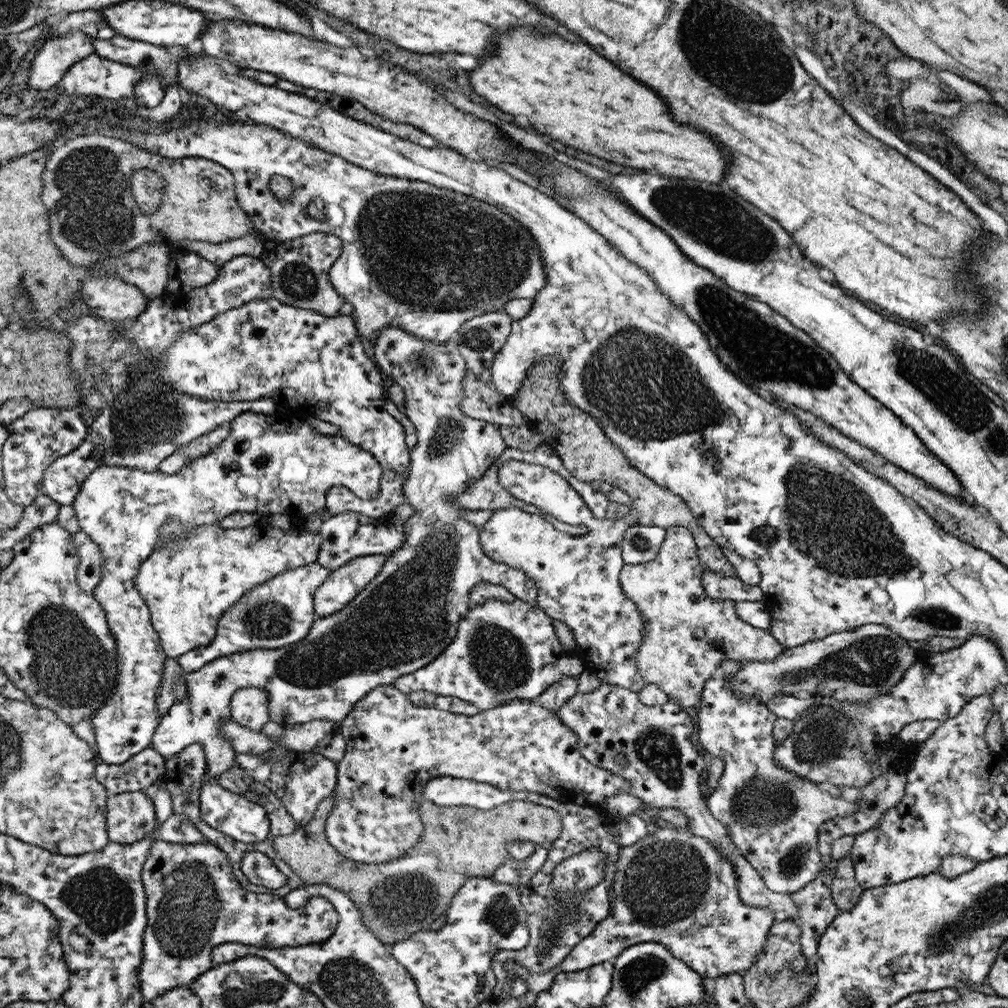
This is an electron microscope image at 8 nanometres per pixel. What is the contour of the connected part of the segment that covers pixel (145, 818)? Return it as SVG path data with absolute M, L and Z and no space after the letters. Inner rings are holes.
M142 791L109 795L108 827L111 842L133 844L153 835L157 812L153 799Z

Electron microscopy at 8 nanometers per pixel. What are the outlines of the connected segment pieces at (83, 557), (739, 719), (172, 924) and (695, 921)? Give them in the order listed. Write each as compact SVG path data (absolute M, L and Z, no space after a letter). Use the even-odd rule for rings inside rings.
M82 531L72 535L72 544L76 546L76 556L80 558L76 584L80 586L80 590L92 593L100 583L104 569L104 556L100 552L100 546Z
M721 672L707 679L702 689L697 716L698 741L700 745L702 744L702 750L709 752L714 759L722 759L722 761L724 761L724 770L719 778L718 786L711 789L711 792L707 795L706 805L708 805L710 813L712 813L712 817L716 817L716 820L719 820L720 823L726 826L731 842L736 846L741 856L758 872L758 875L763 879L764 885L768 889L772 892L788 893L789 895L802 890L802 888L805 888L812 882L823 868L825 868L824 855L818 851L818 831L820 830L820 825L834 817L844 817L844 815L854 813L854 811L858 809L858 804L845 800L840 793L835 794L835 791L832 791L832 788L828 785L808 782L808 780L804 780L802 776L796 776L794 772L788 772L788 770L784 770L782 766L778 766L778 762L774 760L774 749L776 749L779 743L776 742L773 735L774 721L778 716L766 707L766 703L756 702L756 700L746 700L746 698L738 700L738 698L734 696L734 692L728 688L726 677Z
M155 840L150 845L148 859L141 871L145 892L150 892L150 932L145 932L142 944L141 978L142 997L148 1006L158 998L178 987L187 987L213 968L213 948L228 943L242 943L260 948L280 948L314 944L325 941L334 934L340 922L333 902L322 895L314 896L302 908L288 908L282 897L258 894L241 885L233 872L229 856L218 845L207 842L196 844L171 844Z
M652 826L648 835L640 838L636 845L621 848L615 865L617 870L612 886L610 913L570 950L570 954L559 965L563 972L584 970L594 964L614 960L634 944L658 942L711 982L722 974L742 975L764 949L768 929L775 922L777 912L742 903L735 864L722 858L721 852L706 838L694 835L686 827Z

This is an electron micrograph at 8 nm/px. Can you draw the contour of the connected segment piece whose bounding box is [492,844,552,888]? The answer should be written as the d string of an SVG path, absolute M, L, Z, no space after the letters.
M537 845L534 853L524 860L508 858L493 873L492 878L499 884L511 884L519 888L527 887L531 878L541 869L548 859L548 852L551 845Z

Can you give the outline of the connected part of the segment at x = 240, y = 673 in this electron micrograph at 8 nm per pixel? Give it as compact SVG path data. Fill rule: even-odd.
M392 326L392 328L382 330L380 336L369 345L371 347L371 354L374 355L375 360L378 360L378 365L381 366L382 372L386 373L386 375L392 375L394 381L404 389L404 394L406 395L406 409L404 408L402 410L406 413L408 419L414 424L417 433L416 446L410 451L408 478L406 478L404 486L402 486L402 491L407 497L409 504L416 510L404 526L401 526L404 535L406 535L404 544L402 544L398 550L394 550L394 552L390 552L390 554L387 555L386 562L384 563L384 566L382 566L381 574L378 575L373 582L370 582L368 586L364 587L360 594L358 594L348 606L333 615L316 618L312 630L300 643L277 649L258 649L254 651L234 653L233 655L218 658L213 660L213 662L205 664L201 670L186 674L184 679L186 679L188 696L186 696L184 700L175 700L166 715L164 715L163 721L158 726L158 730L154 732L152 748L156 750L158 754L162 754L164 758L172 758L172 756L177 755L178 752L182 752L186 746L192 746L192 744L200 744L200 746L202 746L202 750L204 750L205 754L206 772L204 772L204 782L202 782L202 790L200 790L200 815L202 815L204 822L208 823L208 826L213 829L232 836L232 838L238 842L251 844L252 846L266 840L268 832L270 832L270 817L268 817L268 813L266 813L266 807L260 806L260 804L252 802L247 798L240 796L240 794L226 790L226 788L218 782L218 778L223 776L224 771L230 769L236 762L237 753L234 748L232 748L232 744L230 744L226 738L222 738L220 727L222 727L222 723L226 723L226 721L231 718L230 711L232 710L232 698L239 689L252 687L264 690L267 694L269 718L272 722L277 722L280 725L286 726L307 723L311 720L332 720L336 723L341 723L346 720L346 717L350 714L350 711L353 710L354 706L364 699L365 695L368 695L370 691L373 691L374 688L382 685L392 685L396 679L400 678L400 676L410 674L419 668L424 668L426 664L430 664L432 660L438 658L438 656L446 650L446 647L452 643L452 640L457 633L460 619L462 619L462 617L470 611L470 607L472 607L470 602L470 591L472 591L472 587L478 584L478 581L486 581L495 585L502 585L510 592L510 595L513 598L518 597L518 599L530 602L537 600L538 588L536 588L534 580L532 580L524 570L520 570L520 568L512 568L510 565L499 563L498 561L492 560L489 556L486 556L479 543L480 527L474 526L474 524L470 524L470 522L466 522L466 520L464 520L464 511L466 509L458 509L453 504L453 498L458 494L465 492L466 489L470 489L470 485L472 485L474 481L480 479L480 477L486 473L486 470L490 468L490 465L501 462L502 453L504 453L504 449L507 447L507 444L504 444L496 425L486 423L485 420L472 418L472 416L466 416L466 414L464 414L459 408L460 402L465 396L462 381L466 375L466 368L465 361L462 359L462 354L460 354L458 348L456 348L455 341L448 340L448 342L444 342L444 344L434 344L434 342L418 340L416 336L412 336L412 334L408 334L408 332L404 332L404 330ZM424 354L428 356L428 360L431 360L431 362L426 365L422 364L421 360L418 358L418 356L424 356Z

